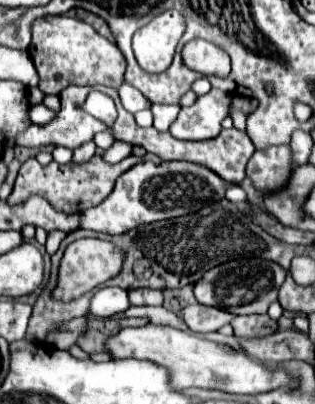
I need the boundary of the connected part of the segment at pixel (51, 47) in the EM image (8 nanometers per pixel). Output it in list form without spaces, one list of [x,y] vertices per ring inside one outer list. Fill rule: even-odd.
[[[44,17],[32,25],[30,59],[40,77],[40,91],[60,95],[68,85],[108,85],[118,89],[124,83],[126,59],[116,43],[98,35],[88,23],[70,17]],[[86,67],[86,71],[84,71]]]

